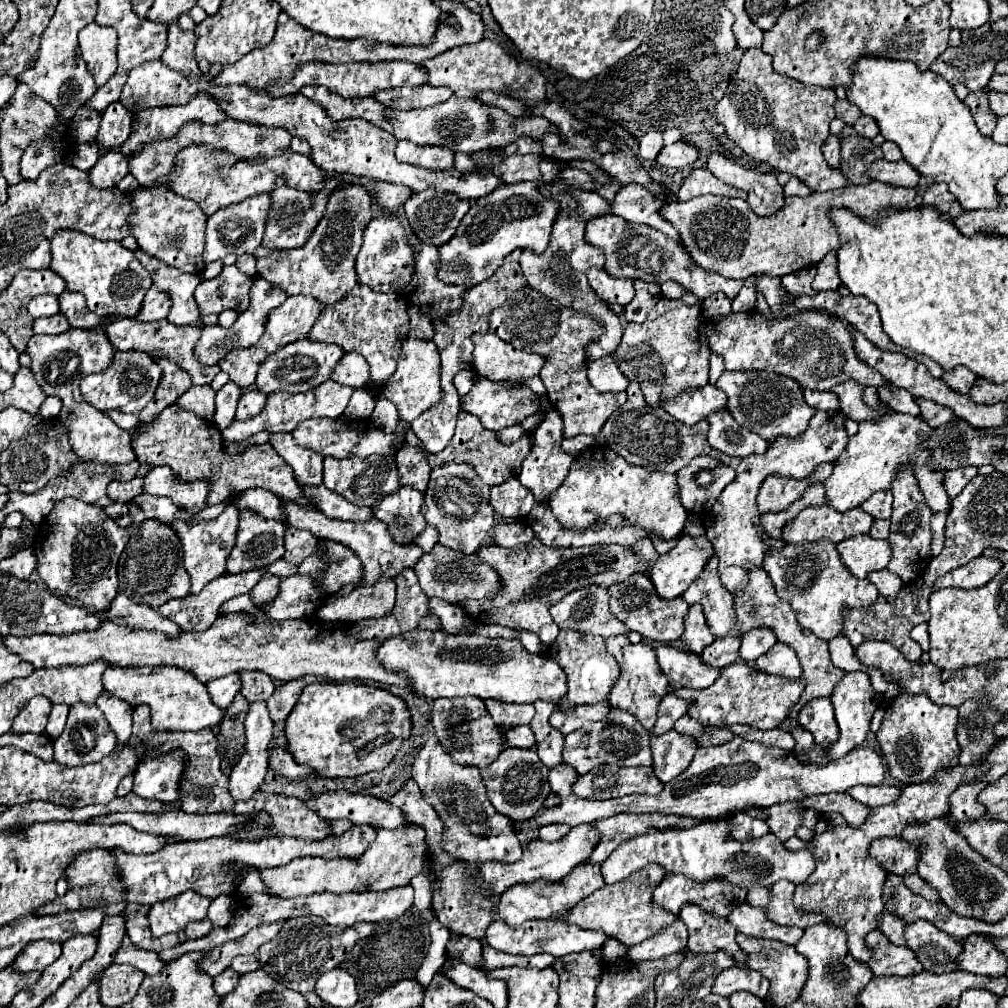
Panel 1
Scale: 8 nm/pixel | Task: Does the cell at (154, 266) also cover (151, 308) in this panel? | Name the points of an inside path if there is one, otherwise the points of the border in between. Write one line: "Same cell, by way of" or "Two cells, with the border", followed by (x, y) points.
Two cells, with the border (153, 286), (157, 287), (159, 290), (167, 291), (167, 294), (171, 295), (171, 309), (167, 319)

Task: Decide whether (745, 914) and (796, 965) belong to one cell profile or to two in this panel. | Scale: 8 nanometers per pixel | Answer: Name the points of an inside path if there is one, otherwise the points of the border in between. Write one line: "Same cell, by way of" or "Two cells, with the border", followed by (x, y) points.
Two cells, with the border (737, 932), (743, 933), (744, 935), (757, 937), (760, 939), (771, 939), (781, 941), (782, 943), (787, 943), (788, 945), (794, 946)

